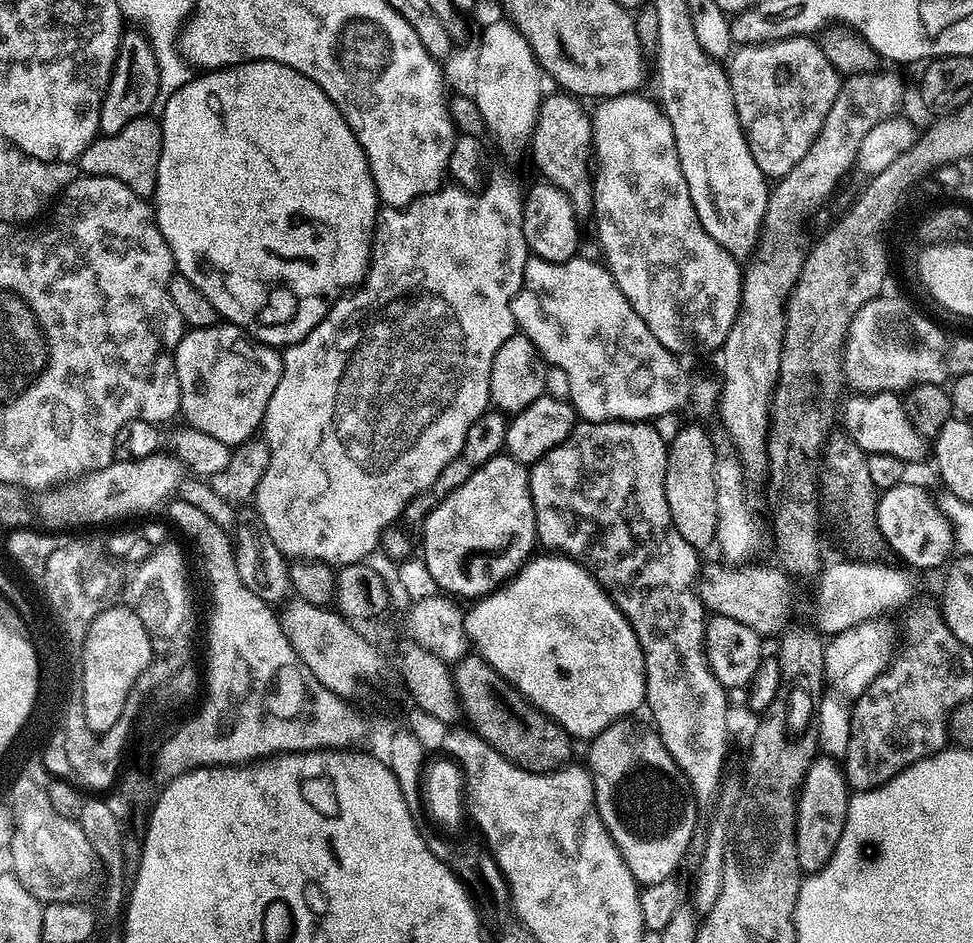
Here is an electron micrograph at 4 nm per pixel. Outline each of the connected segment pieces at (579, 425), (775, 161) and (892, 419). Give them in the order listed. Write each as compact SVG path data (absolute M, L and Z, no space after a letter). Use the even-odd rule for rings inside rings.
M586 420L583 422L577 422L572 427L572 435L568 436L557 446L554 450L550 450L546 453L537 464L531 465L528 481L530 482L530 494L532 495L532 501L534 502L534 518L536 519L536 538L541 549L547 550L552 554L559 554L567 556L569 560L579 561L581 558L583 563L586 565L589 572L592 573L592 577L598 581L601 588L604 589L604 593L610 597L616 604L616 609L624 615L628 620L628 624L634 630L634 634L638 638L638 646L642 646L642 654L644 655L644 698L646 701L646 709L652 715L651 723L654 725L656 732L662 738L662 742L666 746L666 750L670 750L670 754L676 762L678 762L680 769L687 775L688 781L692 783L692 792L696 795L696 803L701 809L708 808L716 800L716 794L720 790L720 778L724 774L724 758L728 754L728 696L729 693L721 686L718 682L718 678L714 678L714 674L708 668L708 659L704 656L704 626L706 623L706 609L702 601L700 601L700 593L697 588L698 575L702 567L702 560L699 560L697 549L690 546L690 542L686 542L686 538L682 538L682 534L678 534L678 526L674 526L674 518L670 518L670 506L666 506L666 466L668 465L668 444L666 440L660 437L660 432L648 422L629 422L626 420Z
M808 36L737 47L726 69L738 122L759 170L768 178L790 174L818 138L818 130L822 130L822 122L838 98L842 74L822 54L819 43Z
M895 392L856 394L844 404L844 428L847 439L853 440L865 454L890 454L905 462L929 455L929 441L911 424L901 397Z

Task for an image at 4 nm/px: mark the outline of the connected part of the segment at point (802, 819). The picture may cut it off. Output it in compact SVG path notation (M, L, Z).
M817 755L805 774L796 802L796 845L801 873L820 872L830 862L838 838L842 838L842 826L846 826L849 795L843 767L829 756Z

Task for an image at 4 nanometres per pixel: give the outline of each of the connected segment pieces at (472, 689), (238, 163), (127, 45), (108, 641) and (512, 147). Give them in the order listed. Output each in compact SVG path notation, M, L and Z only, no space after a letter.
M469 654L455 661L452 680L456 683L462 712L466 720L469 720L467 723L471 731L481 736L510 763L527 772L543 774L557 772L573 759L574 740L568 735L568 731L544 712L539 712L509 680L503 680L479 654Z
M248 60L245 64L233 64L230 68L218 68L205 71L203 74L193 75L192 79L186 82L186 86L182 86L182 90L170 94L170 102L166 102L166 110L159 117L159 121L162 130L162 158L158 158L158 182L154 197L154 211L158 226L162 230L162 238L166 238L172 251L172 263L175 271L190 282L194 282L194 286L198 286L198 290L202 290L202 294L206 294L207 300L216 307L217 317L243 328L255 340L261 340L263 344L273 346L287 346L304 340L306 334L310 334L310 330L314 330L314 326L318 326L318 322L322 322L322 318L331 310L333 304L341 296L351 293L353 289L363 284L364 277L368 275L368 266L372 258L372 238L378 219L378 197L368 159L354 134L354 130L350 130L350 126L338 110L338 106L334 106L334 102L329 96L313 80L306 78L306 74L298 74L298 70L294 70L290 66L282 66L278 62L270 62L269 60Z
M139 30L125 31L120 37L120 52L110 78L110 86L104 95L100 111L100 132L105 136L118 134L126 122L152 112L152 103L158 94L158 62L150 50L150 42Z
M109 606L96 615L94 626L88 629L86 644L86 670L83 681L86 688L86 714L92 728L106 733L118 722L126 696L137 676L153 663L154 640L142 626L142 618L133 608Z
M502 18L485 28L476 58L472 97L482 113L485 129L490 136L492 134L501 154L510 160L520 157L523 153L525 155L529 149L533 130L536 128L537 112L544 97L542 78L544 79L544 74L536 56L517 28Z

